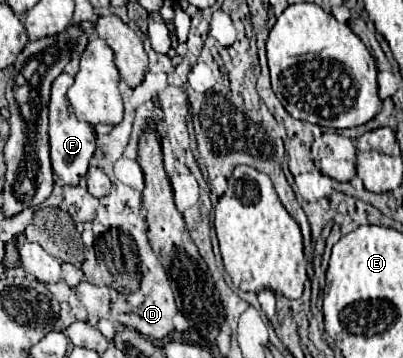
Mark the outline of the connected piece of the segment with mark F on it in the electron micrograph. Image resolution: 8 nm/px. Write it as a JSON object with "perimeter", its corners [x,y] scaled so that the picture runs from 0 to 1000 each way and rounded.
{"perimeter":[[[151,204],[127,237],[127,288],[122,288],[122,399],[127,399],[127,461],[136,489],[151,494],[166,517],[191,517],[221,466],[221,444],[236,422],[236,366],[221,344],[201,344],[166,277],[166,249],[181,237],[181,215]]]}

